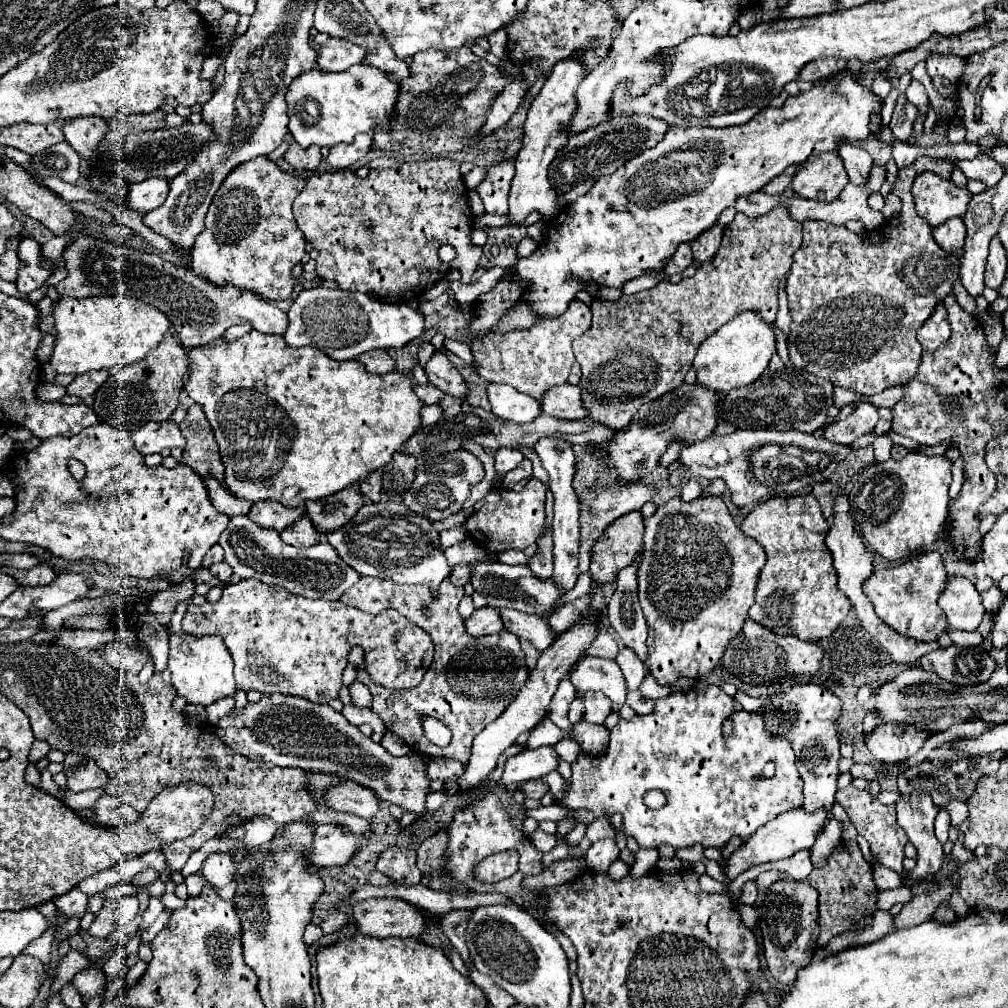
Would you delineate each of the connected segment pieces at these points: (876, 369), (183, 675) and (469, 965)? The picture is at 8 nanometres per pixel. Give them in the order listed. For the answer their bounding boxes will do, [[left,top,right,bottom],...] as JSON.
[[786,157,1004,395],[168,633,236,705],[442,909,474,971]]

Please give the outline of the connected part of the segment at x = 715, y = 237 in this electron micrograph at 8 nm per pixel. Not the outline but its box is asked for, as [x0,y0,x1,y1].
[690,223,724,263]

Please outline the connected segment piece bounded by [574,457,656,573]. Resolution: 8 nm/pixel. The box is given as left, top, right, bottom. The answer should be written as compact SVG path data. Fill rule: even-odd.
M578 457L578 477L574 479L574 489L578 489L582 515L580 515L580 561L578 561L578 573L586 573L590 565L590 551L596 539L604 533L604 529L618 519L624 513L640 511L640 507L654 497L654 487L646 485L614 485L614 477L598 465L592 457Z

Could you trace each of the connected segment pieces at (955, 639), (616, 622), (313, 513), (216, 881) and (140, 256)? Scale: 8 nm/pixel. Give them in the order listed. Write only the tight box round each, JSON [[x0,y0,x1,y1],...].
[[948,629,984,647],[608,561,646,661],[306,485,364,535],[202,851,238,887],[56,235,286,347]]

